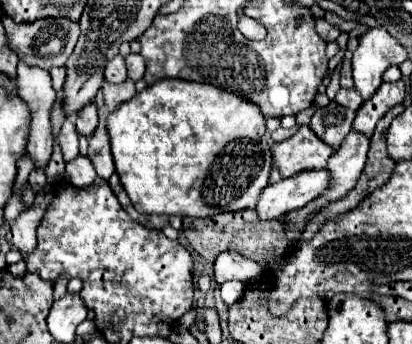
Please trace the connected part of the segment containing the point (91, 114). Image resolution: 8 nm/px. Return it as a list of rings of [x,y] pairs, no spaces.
[[[88,105],[82,111],[78,111],[78,117],[76,117],[76,131],[78,131],[78,135],[92,137],[92,133],[96,131],[96,127],[98,127],[96,105]]]

